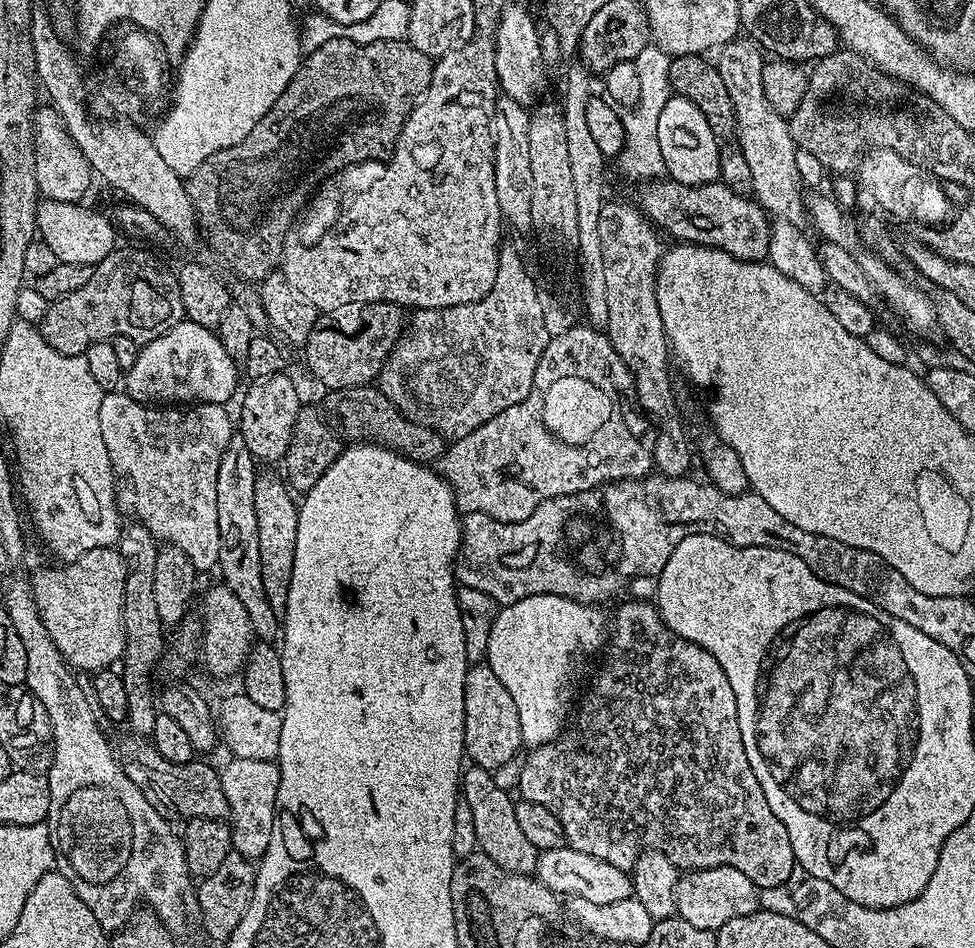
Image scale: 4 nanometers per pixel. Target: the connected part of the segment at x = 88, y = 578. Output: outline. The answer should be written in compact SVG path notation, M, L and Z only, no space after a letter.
M115 547L95 548L63 567L64 572L48 572L34 584L46 630L69 668L87 674L111 669L124 655L124 560Z

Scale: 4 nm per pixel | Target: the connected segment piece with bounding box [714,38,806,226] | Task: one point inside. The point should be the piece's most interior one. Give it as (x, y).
(766, 141)

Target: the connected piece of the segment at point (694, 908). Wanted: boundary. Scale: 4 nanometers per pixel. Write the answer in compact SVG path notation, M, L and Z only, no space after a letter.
M714 866L688 870L676 882L676 911L680 919L690 922L690 926L702 926L702 930L715 930L726 926L730 918L742 918L760 908L760 892L756 884L742 874L742 870L734 870L730 866Z

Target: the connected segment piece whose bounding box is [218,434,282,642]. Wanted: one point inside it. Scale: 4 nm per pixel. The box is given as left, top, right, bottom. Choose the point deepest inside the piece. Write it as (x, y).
(237, 524)

